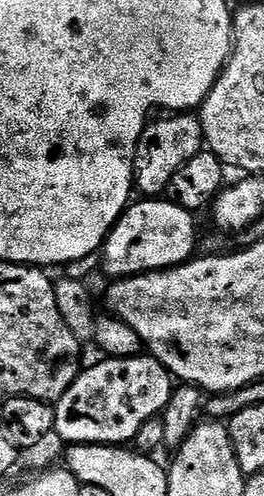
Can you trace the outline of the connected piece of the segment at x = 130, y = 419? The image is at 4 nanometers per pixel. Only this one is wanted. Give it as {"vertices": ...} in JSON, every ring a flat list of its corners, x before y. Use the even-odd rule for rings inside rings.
{"vertices":[[140,355,137,357,107,357,96,365,91,365,82,370,75,378,74,383,61,395,61,399,54,402,55,407,55,433,61,440,72,445,114,445,122,446,131,443,135,436,143,429,146,421,151,421,160,416,167,408,173,378,167,368,156,357]]}

